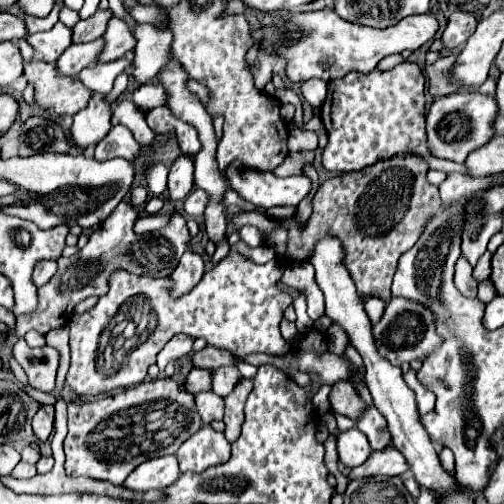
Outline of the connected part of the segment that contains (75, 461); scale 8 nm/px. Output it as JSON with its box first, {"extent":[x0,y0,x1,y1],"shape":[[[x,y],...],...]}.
{"extent":[65,379,201,485],"shape":[[[171,379],[143,381],[101,401],[69,405],[69,433],[65,437],[65,471],[71,477],[91,477],[123,485],[125,477],[143,461],[171,455],[179,445],[201,427],[195,413],[193,395],[185,393],[183,383]]]}

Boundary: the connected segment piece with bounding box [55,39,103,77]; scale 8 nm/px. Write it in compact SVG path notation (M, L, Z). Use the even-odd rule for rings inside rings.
M103 39L91 41L91 43L79 43L69 45L57 59L57 73L75 77L83 67L95 63L95 57L99 55L99 49L103 47Z

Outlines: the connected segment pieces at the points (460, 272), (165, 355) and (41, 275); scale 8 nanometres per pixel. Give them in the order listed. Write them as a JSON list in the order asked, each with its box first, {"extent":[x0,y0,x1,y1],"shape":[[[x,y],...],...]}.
[{"extent":[455,255,477,297],"shape":[[[461,255],[455,263],[455,287],[467,295],[467,297],[477,297],[477,279],[473,277],[473,267],[469,265],[469,261]]]},{"extent":[157,333,193,371],"shape":[[[177,333],[177,337],[171,337],[167,341],[167,345],[159,351],[159,355],[157,355],[157,367],[163,371],[169,361],[187,357],[191,353],[191,349],[193,349],[193,339],[187,337],[187,335],[183,335],[183,333]]]},{"extent":[33,261,57,287],"shape":[[[39,261],[39,265],[35,265],[35,271],[33,271],[33,283],[37,287],[45,285],[57,271],[57,263],[55,261]]]}]

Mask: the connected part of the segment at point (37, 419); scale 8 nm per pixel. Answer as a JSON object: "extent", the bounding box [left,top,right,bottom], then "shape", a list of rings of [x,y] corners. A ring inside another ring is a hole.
{"extent":[33,405,53,441],"shape":[[[41,405],[33,417],[33,433],[39,441],[47,441],[53,431],[53,405]]]}

